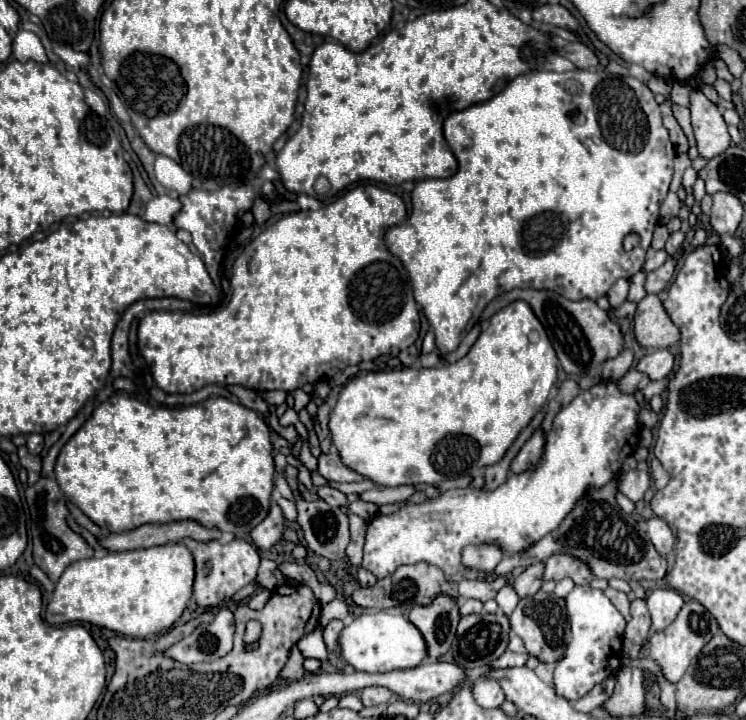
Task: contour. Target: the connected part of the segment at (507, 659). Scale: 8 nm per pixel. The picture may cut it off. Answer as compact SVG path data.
M506 651L500 659L496 659L492 663L492 667L518 667L518 665L526 665L528 661L528 653L512 653L512 651Z

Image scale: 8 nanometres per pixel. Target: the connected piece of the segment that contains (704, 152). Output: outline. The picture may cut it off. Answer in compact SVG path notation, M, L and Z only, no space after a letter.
M696 89L690 93L690 111L698 153L706 159L724 153L724 149L730 145L730 133L718 105Z

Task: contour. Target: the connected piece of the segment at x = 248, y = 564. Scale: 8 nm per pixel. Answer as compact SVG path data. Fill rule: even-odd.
M182 539L182 543L192 551L196 561L196 579L194 579L194 599L200 607L216 609L224 601L232 599L242 587L252 583L258 573L260 555L254 545L244 539L234 539L226 545L220 545L216 539L212 541L196 541L196 539Z

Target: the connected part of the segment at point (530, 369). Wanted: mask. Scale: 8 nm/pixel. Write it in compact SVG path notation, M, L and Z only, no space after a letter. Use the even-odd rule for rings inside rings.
M514 301L510 305L506 305L504 309L500 309L488 323L488 327L480 333L478 341L472 345L472 349L468 351L466 357L462 357L456 363L446 363L442 367L432 367L432 369L414 369L414 367L404 367L404 369L391 369L383 371L361 372L354 379L350 379L338 401L336 407L330 413L330 431L332 431L332 443L336 445L342 463L368 477L370 481L374 481L376 485L386 485L386 487L396 487L396 485L428 485L428 483L442 483L446 479L454 479L460 475L470 475L476 473L488 465L494 465L496 461L500 461L504 457L504 453L508 451L508 447L514 443L514 439L518 437L518 433L530 423L530 419L542 409L542 405L548 399L550 387L556 383L556 371L558 371L558 359L556 353L552 349L552 343L542 327L542 323L536 319L536 315L532 313L532 307L526 301Z

